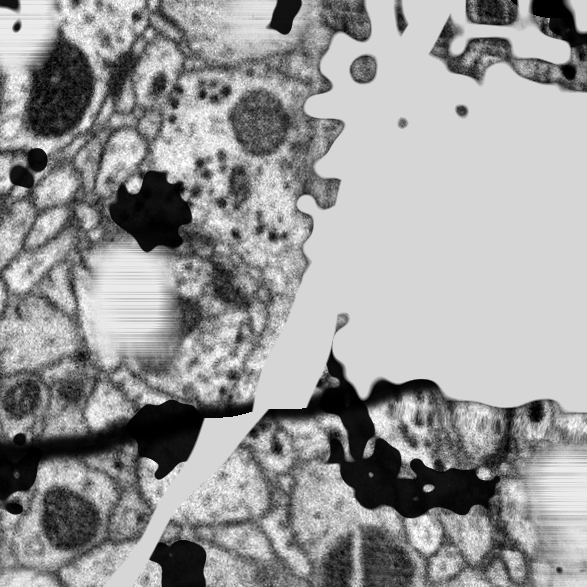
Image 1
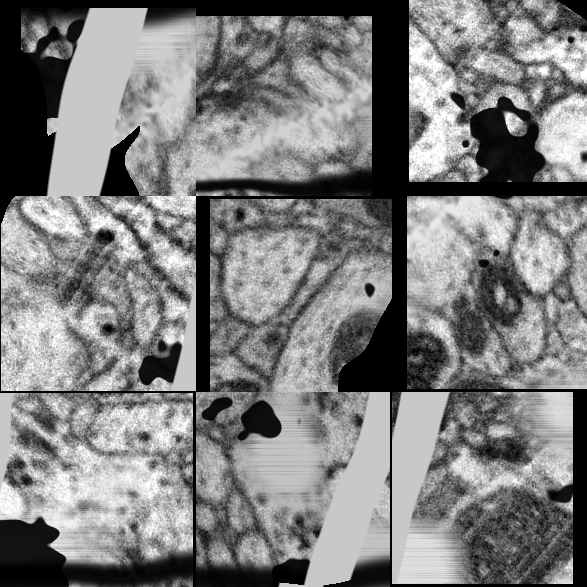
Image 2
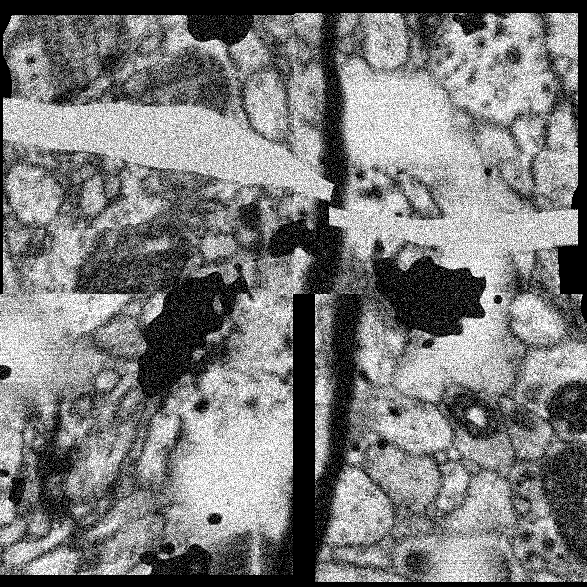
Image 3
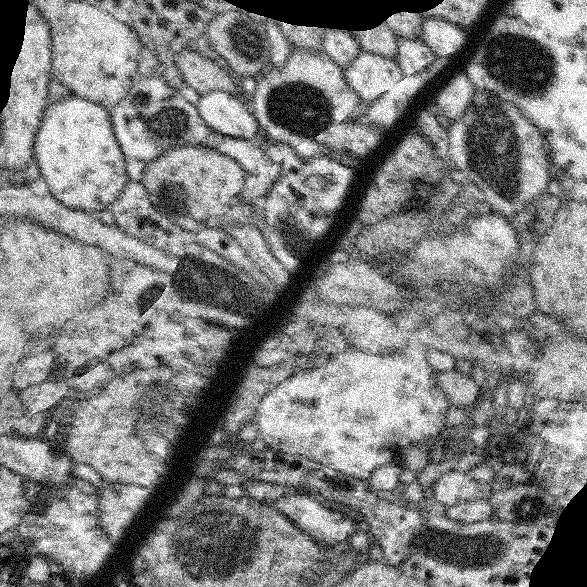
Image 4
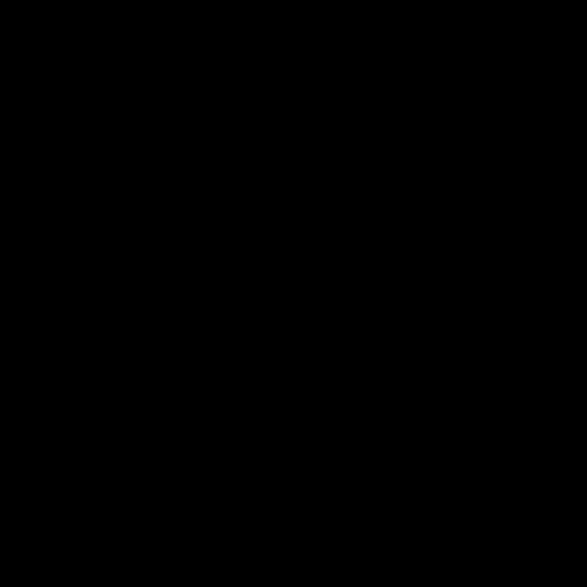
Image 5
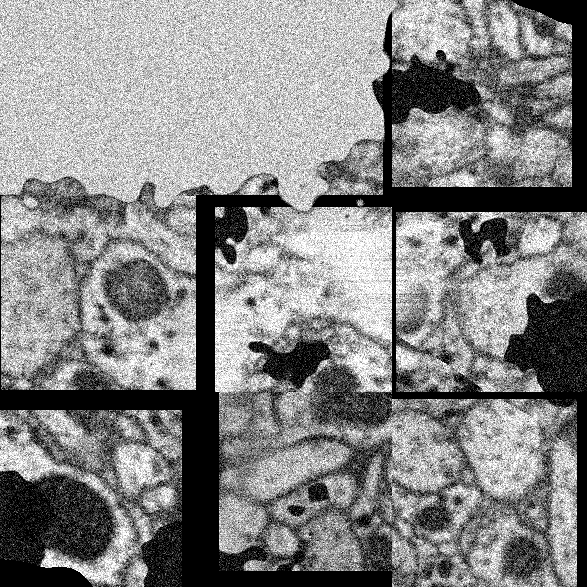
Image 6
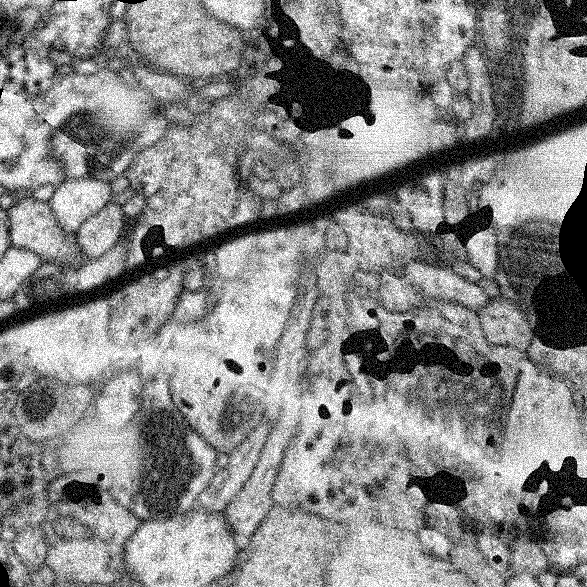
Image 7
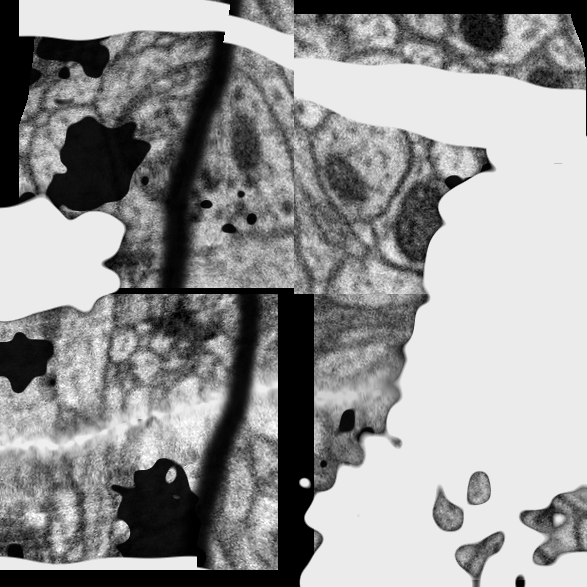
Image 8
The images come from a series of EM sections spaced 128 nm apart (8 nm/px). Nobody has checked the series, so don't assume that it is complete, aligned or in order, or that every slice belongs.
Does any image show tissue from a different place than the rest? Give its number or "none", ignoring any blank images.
none

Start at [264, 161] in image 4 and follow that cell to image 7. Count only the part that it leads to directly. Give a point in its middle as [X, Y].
[158, 465]

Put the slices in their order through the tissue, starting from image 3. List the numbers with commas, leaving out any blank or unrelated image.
3, 2, 1, 6, 4, 8, 7

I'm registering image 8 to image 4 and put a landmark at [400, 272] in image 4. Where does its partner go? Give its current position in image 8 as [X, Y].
[261, 418]

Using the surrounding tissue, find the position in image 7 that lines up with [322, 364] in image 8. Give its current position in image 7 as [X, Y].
[254, 128]

